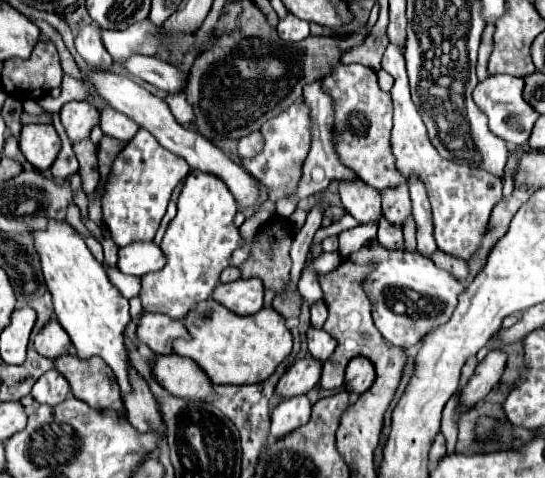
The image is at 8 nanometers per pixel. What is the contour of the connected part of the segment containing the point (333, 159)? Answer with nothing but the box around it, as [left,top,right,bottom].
[275,81,353,217]

